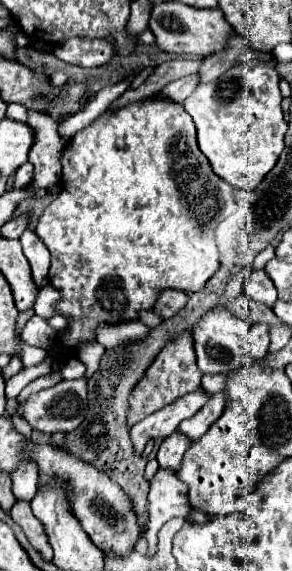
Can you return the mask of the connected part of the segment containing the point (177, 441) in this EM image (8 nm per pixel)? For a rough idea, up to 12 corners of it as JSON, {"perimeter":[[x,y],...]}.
{"perimeter":[[178,433],[162,441],[158,465],[178,473],[192,441]]}

